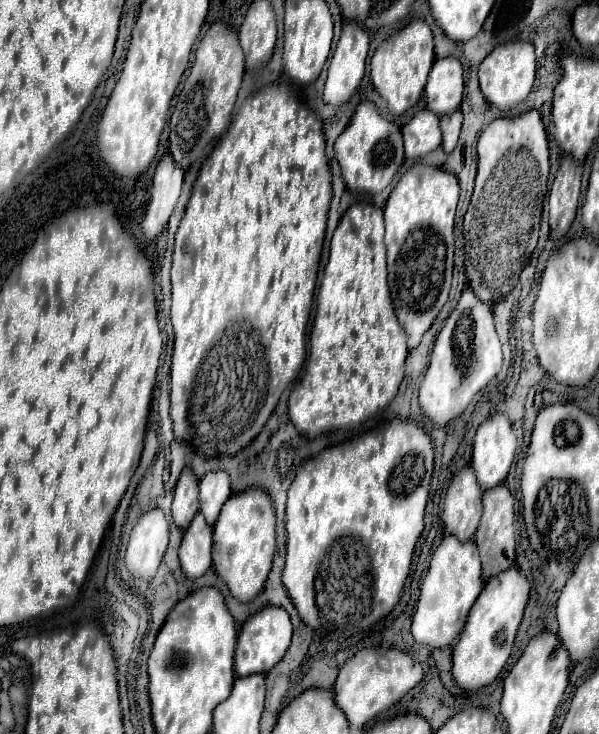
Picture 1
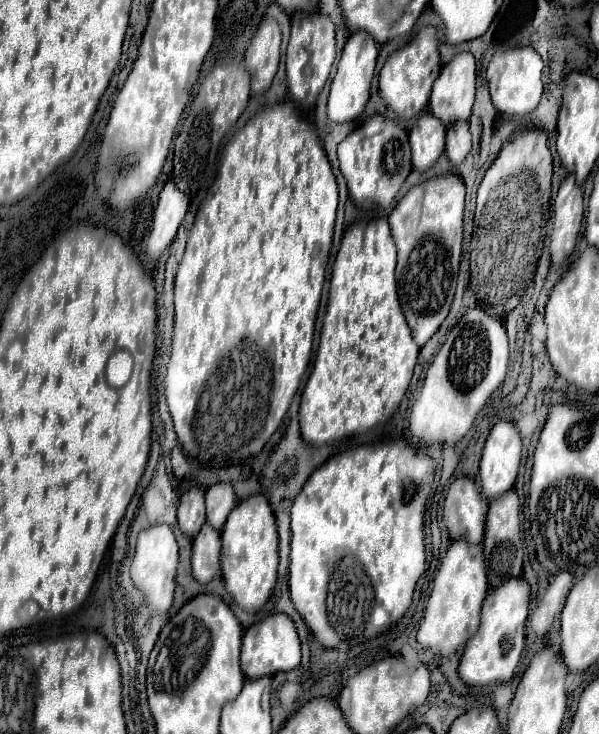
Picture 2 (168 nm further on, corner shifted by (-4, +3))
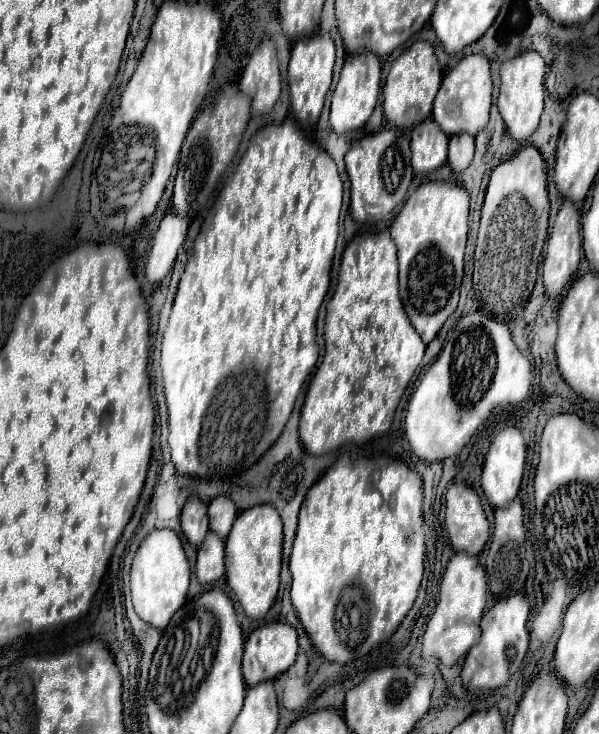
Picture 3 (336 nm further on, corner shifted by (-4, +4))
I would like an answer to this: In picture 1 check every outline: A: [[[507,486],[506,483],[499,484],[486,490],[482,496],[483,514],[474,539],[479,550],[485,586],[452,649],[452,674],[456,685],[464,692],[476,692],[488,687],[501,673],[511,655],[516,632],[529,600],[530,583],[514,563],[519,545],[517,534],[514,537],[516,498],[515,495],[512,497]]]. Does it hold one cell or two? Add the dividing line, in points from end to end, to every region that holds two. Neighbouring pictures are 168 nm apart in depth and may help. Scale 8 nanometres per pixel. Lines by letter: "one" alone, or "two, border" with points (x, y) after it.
A: two, border (514, 565), (512, 564), (505, 570), (492, 575), (485, 581)

